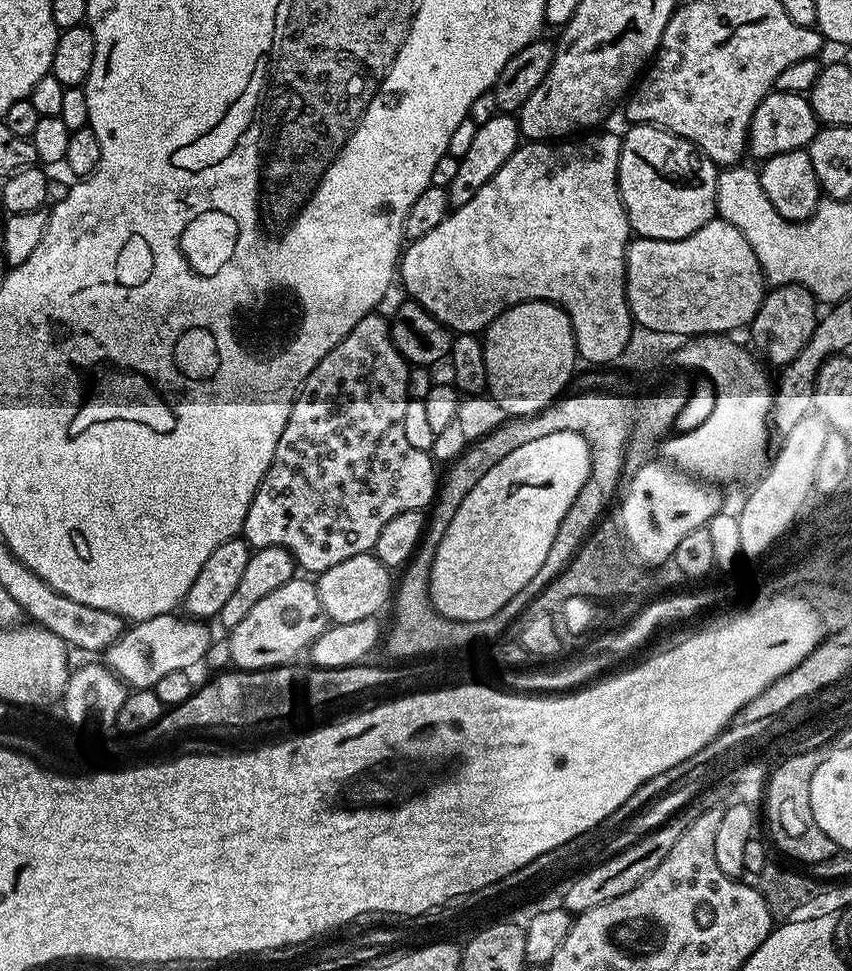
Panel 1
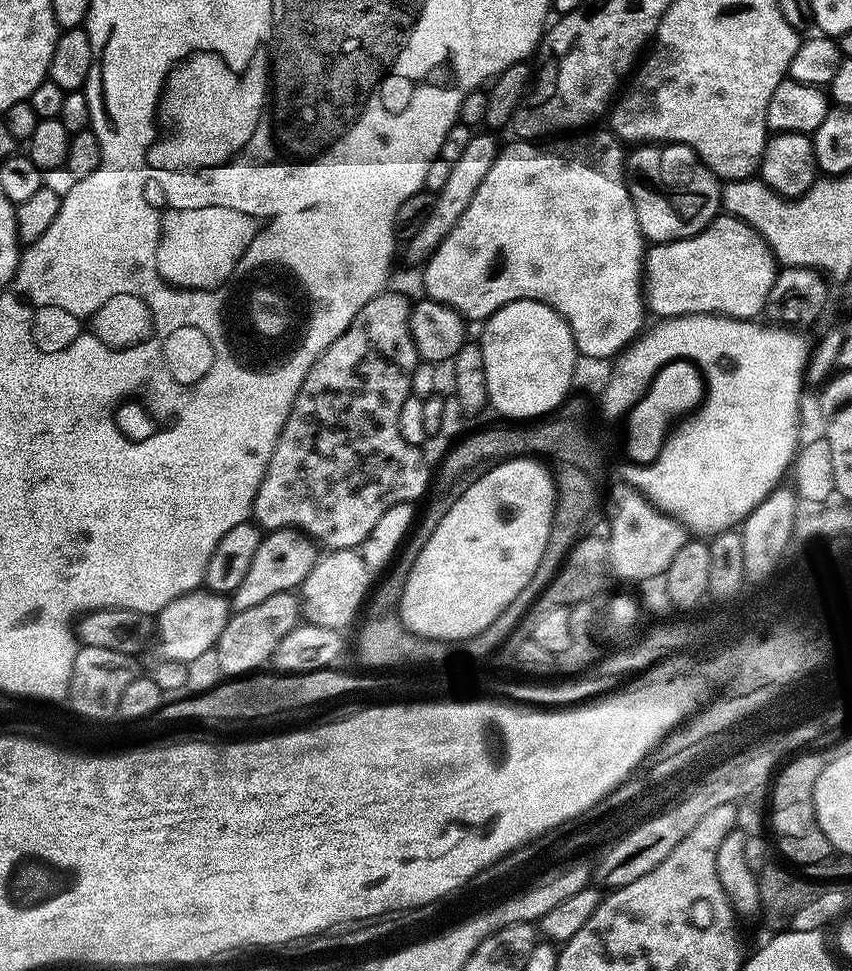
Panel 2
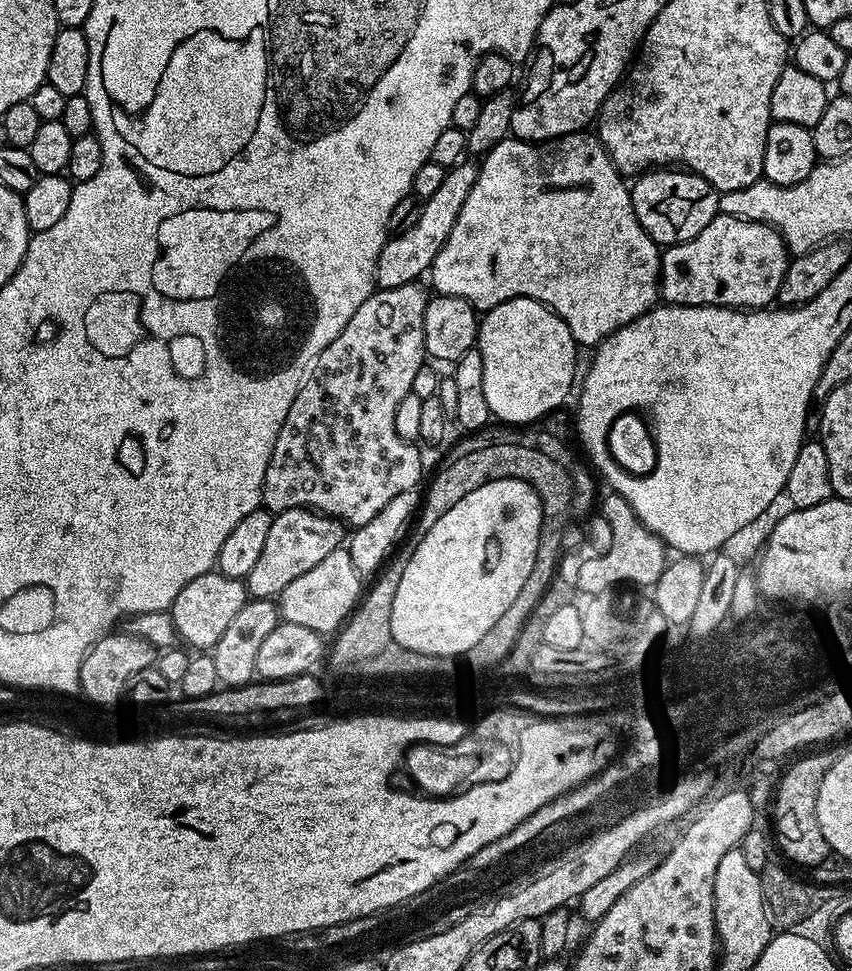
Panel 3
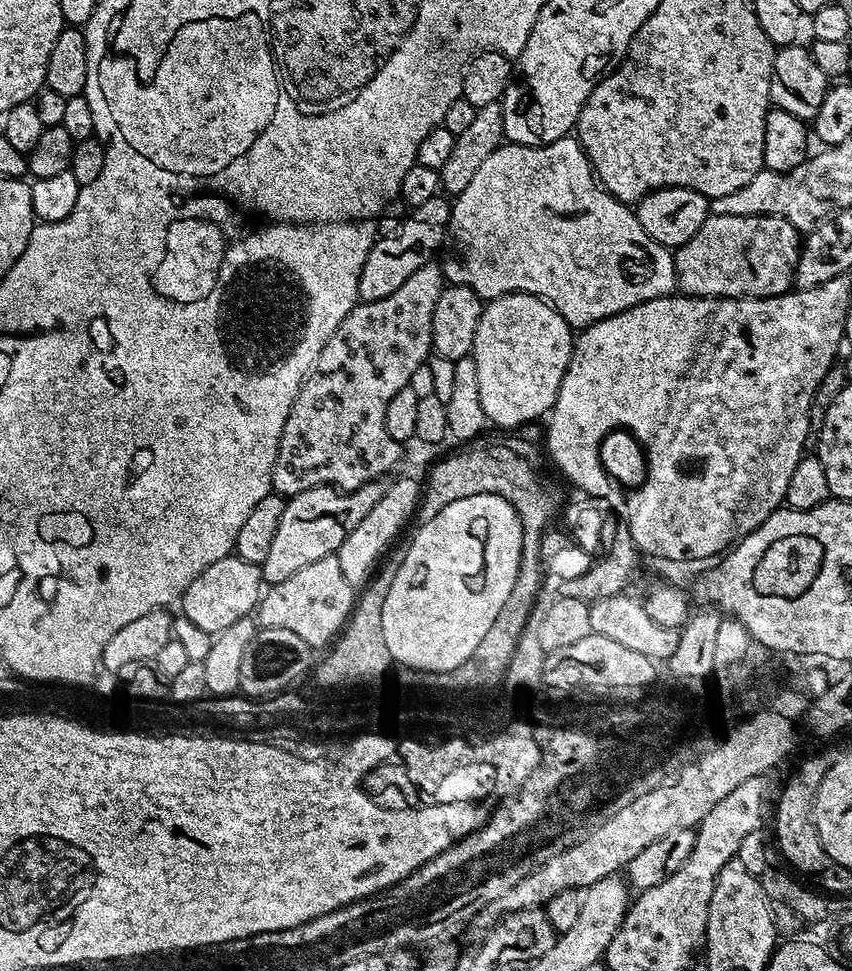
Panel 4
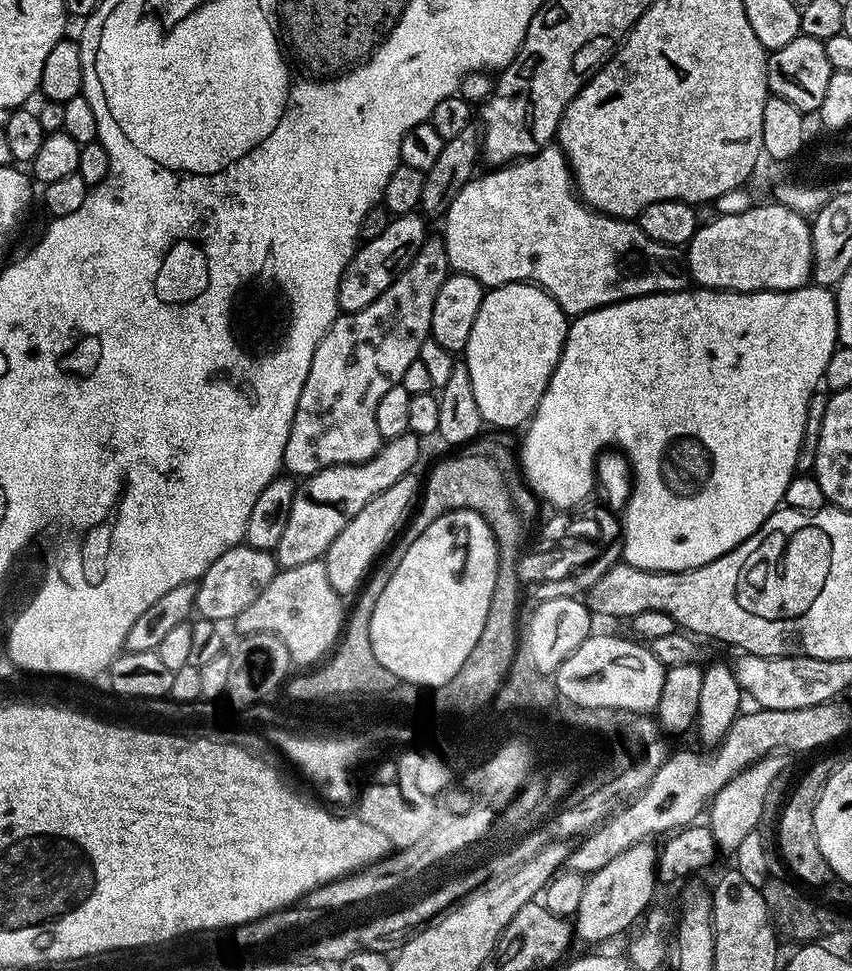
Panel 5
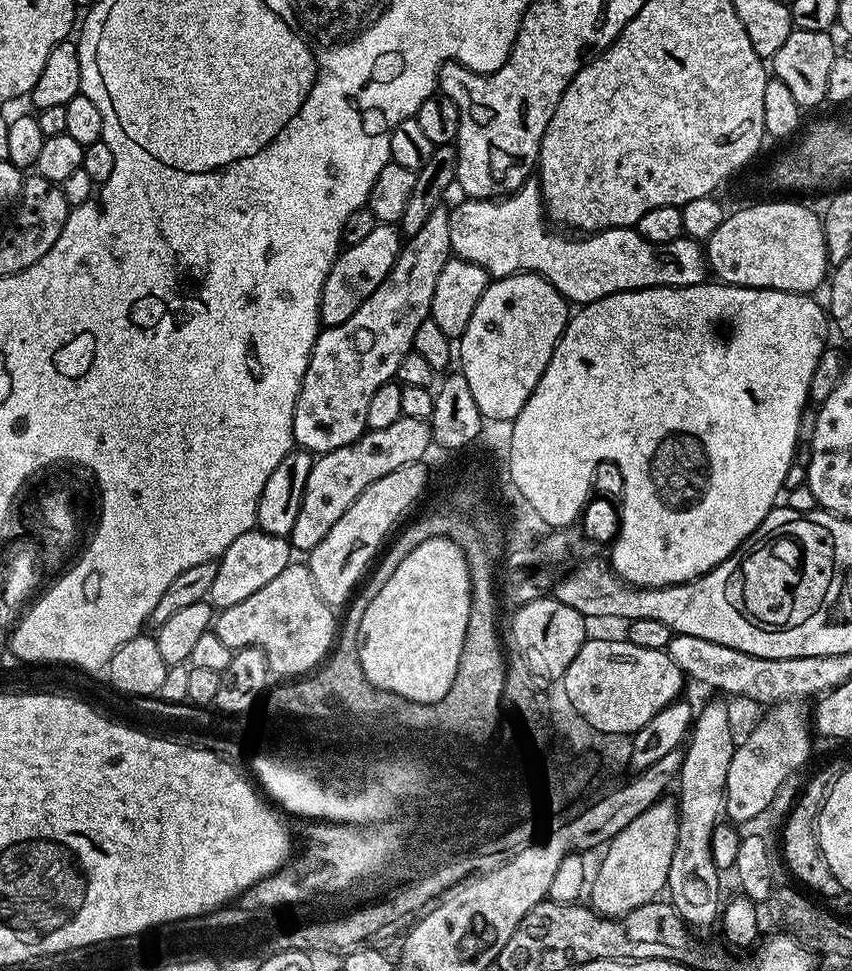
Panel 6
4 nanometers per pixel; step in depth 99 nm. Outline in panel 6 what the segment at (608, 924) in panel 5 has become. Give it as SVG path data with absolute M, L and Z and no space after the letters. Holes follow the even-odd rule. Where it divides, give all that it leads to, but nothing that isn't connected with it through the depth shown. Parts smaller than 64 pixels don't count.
M661 798L656 804L650 806L622 834L618 834L607 845L604 857L600 860L600 869L596 872L596 877L590 880L590 896L592 892L591 907L595 908L602 916L621 916L630 914L643 904L649 904L651 900L657 899L665 891L667 885L667 874L670 871L670 862L674 855L675 838L678 834L677 805L668 798Z

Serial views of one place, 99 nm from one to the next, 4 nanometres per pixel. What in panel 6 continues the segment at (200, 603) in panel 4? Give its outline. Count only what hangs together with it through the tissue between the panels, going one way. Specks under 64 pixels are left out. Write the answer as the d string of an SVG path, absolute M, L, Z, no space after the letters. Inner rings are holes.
M253 530L234 538L230 546L220 557L214 584L210 586L207 599L213 609L223 610L230 606L238 606L244 598L250 598L254 590L262 590L266 582L274 582L288 564L293 563L294 549L285 537L266 534Z

